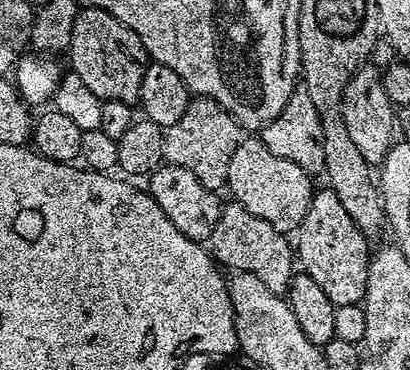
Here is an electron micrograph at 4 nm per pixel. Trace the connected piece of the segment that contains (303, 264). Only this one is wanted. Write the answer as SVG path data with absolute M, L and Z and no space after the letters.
M322 188L314 193L295 231L295 237L295 258L300 269L311 276L319 288L323 288L327 300L331 300L333 306L364 303L371 242L363 236L363 232L359 232L359 228L355 228L355 220L347 216L343 204L339 204L339 196L335 196L333 190Z

